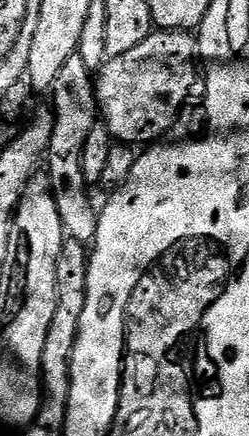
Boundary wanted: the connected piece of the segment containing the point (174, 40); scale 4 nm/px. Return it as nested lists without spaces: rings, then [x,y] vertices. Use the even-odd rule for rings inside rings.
[[[155,31],[132,51],[109,58],[96,73],[96,88],[100,121],[111,138],[135,147],[161,142],[177,123],[186,100],[206,92],[198,65],[198,42],[190,31]]]

